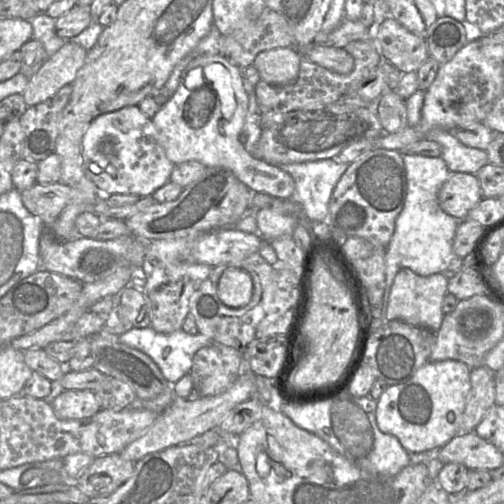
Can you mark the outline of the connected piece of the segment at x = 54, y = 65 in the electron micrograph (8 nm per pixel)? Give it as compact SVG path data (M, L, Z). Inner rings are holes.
M67 40L29 79L23 92L27 106L46 101L63 86L72 83L85 63L87 50Z

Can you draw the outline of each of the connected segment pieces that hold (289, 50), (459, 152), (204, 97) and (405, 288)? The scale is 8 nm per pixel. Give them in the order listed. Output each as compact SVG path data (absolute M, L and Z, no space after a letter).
M279 47L260 52L253 62L260 79L274 86L286 86L296 81L301 55L295 47Z
M436 128L431 130L425 138L441 145L441 158L450 172L476 174L481 167L489 163L486 150L466 146L449 130Z
M221 54L204 55L186 67L172 97L151 119L159 131L160 144L174 165L198 161L207 168L224 167L253 193L289 199L295 190L292 176L248 152L239 140L248 98L240 67Z
M401 269L395 277L390 291L387 321L400 320L415 327L429 329L437 333L443 323L443 300L448 293L449 280L443 273L437 273L427 277L419 276L410 269Z

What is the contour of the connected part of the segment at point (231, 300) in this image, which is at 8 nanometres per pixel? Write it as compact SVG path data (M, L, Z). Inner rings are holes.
M228 269L218 283L218 297L229 308L240 309L251 301L253 295L251 276L241 269Z

